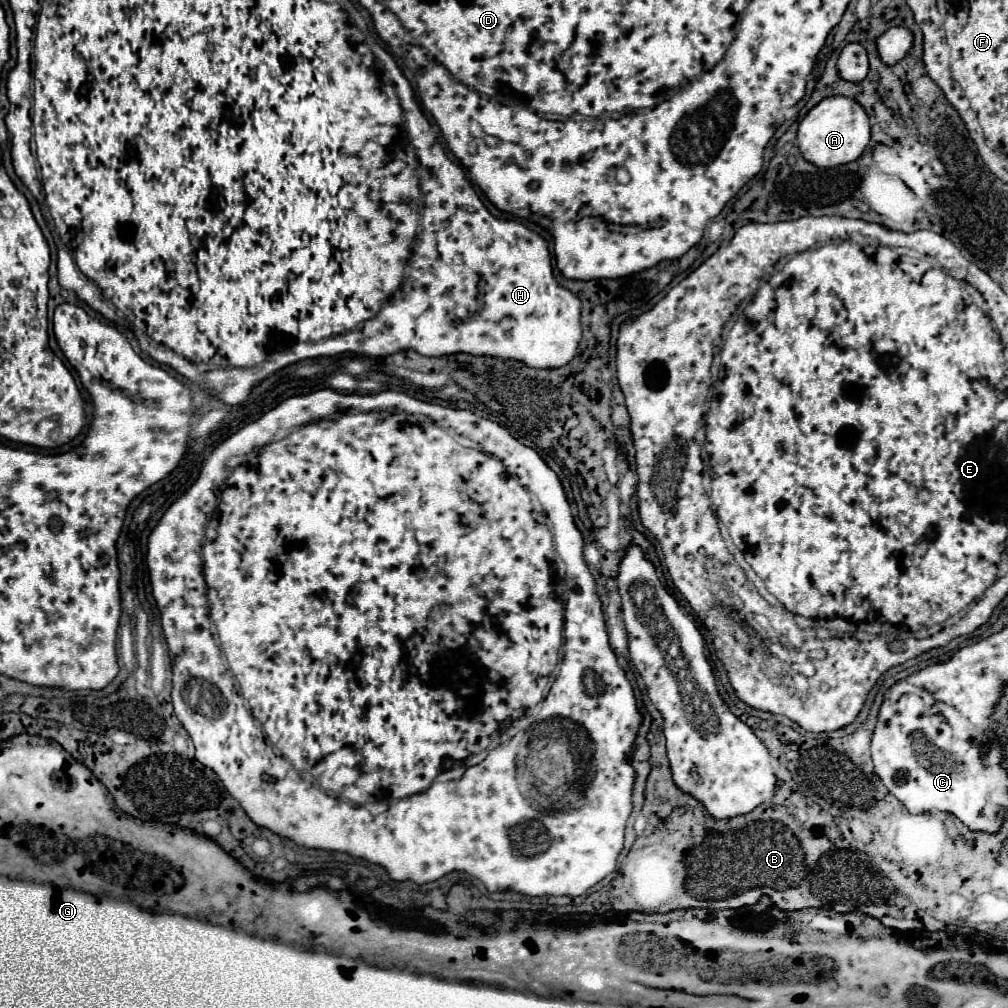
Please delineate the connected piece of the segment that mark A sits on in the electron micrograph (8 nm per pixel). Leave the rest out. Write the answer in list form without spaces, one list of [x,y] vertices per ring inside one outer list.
[[[829,96],[821,100],[799,124],[797,142],[805,160],[819,168],[835,168],[857,160],[871,140],[871,124],[865,108],[849,96]]]

